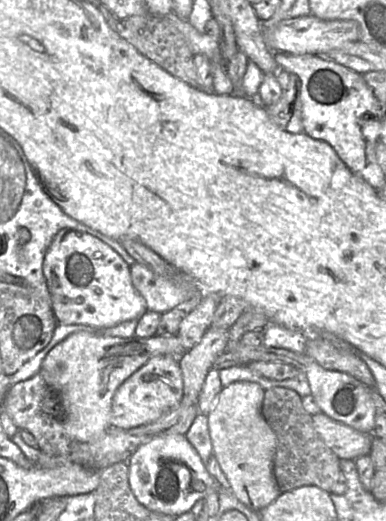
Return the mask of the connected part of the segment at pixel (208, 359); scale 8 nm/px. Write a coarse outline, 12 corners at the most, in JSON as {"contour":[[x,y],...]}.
{"contour":[[209,327],[179,359],[185,400],[197,406],[229,329]]}

